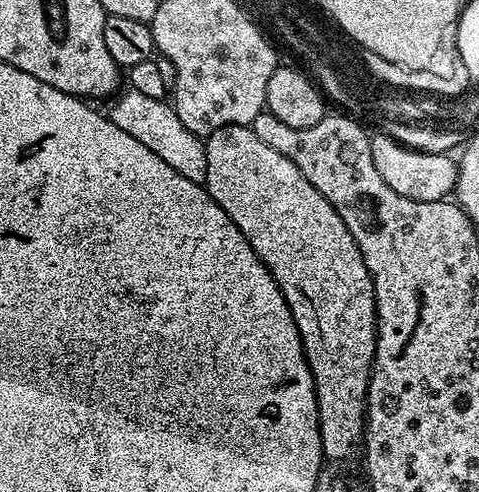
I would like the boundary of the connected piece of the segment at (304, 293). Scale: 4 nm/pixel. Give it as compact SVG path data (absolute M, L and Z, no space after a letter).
M221 126L205 137L205 143L206 190L213 202L229 214L233 226L245 234L249 246L253 246L277 282L293 314L303 353L313 374L323 455L328 461L343 460L353 455L355 448L357 452L363 438L367 383L371 377L371 365L375 363L375 291L369 270L345 222L341 222L341 214L337 214L329 200L301 174L301 170L297 170L297 166L293 166L293 162L289 162L289 158L261 142L250 126Z

